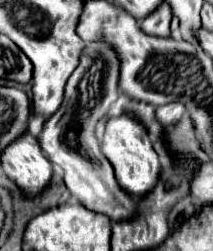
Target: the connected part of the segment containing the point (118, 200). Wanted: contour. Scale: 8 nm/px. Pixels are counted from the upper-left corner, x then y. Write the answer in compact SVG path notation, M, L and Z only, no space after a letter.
M106 44L86 46L80 66L74 70L66 84L66 96L60 110L44 122L40 132L40 146L60 170L64 170L64 182L70 194L88 210L108 216L112 222L134 220L140 212L138 204L118 190L114 182L114 168L102 156L98 138L94 138L94 126L98 118L106 116L112 102L118 98L118 58Z

